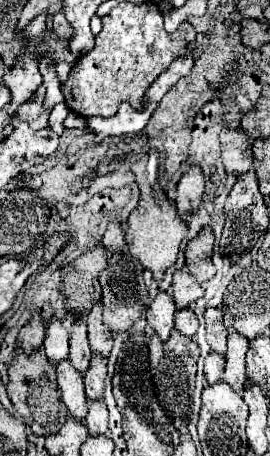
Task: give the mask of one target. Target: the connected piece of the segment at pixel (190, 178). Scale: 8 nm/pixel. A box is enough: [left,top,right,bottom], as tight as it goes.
[177,164,205,214]

